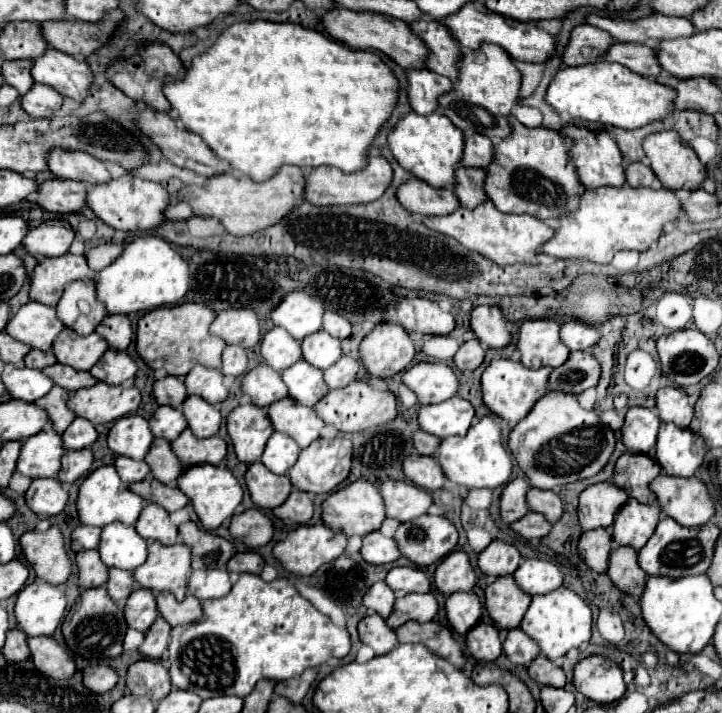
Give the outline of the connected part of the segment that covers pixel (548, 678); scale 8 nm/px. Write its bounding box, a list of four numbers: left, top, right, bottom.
[529,653,565,687]

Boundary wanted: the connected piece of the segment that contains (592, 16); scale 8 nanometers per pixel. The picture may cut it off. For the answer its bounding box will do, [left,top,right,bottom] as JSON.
[585,13,695,43]

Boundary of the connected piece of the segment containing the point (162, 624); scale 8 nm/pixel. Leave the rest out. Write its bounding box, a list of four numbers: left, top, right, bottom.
[139,617,171,659]

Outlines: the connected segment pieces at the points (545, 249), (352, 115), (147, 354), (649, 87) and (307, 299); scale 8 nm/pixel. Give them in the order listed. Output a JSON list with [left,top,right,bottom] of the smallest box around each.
[[541,187,679,263],[163,19,397,181],[137,303,225,377],[545,61,673,129],[271,291,325,341]]

